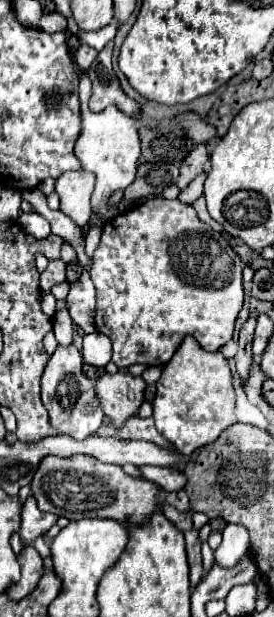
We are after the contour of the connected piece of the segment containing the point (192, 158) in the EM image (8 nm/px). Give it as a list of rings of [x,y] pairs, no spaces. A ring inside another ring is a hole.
[[[203,145],[195,147],[195,149],[185,157],[185,161],[181,163],[181,175],[179,175],[179,179],[177,179],[179,189],[185,189],[201,171],[205,171],[207,161],[209,161],[207,149],[205,149]]]

